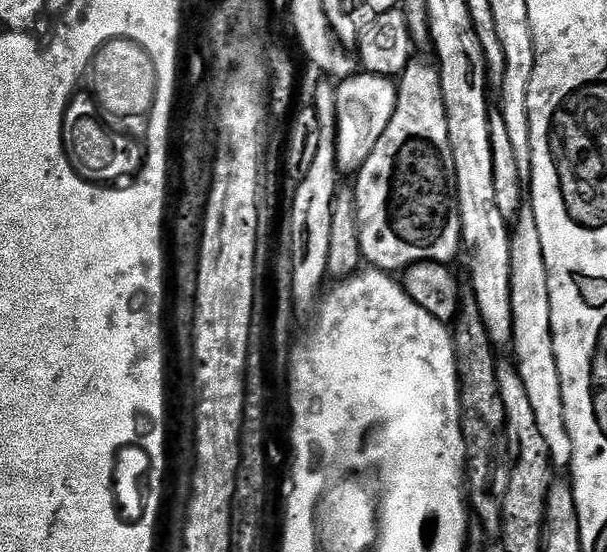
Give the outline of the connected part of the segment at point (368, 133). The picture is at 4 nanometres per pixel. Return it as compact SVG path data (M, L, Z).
M357 73L341 80L336 90L336 167L341 174L355 175L370 159L370 151L390 123L397 106L397 84L391 79L372 73Z

